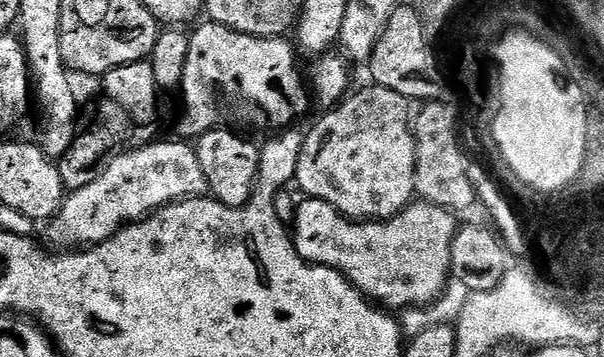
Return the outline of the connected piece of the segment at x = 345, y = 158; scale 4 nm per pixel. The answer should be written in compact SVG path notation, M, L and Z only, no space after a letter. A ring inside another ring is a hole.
M370 87L356 96L348 95L333 110L322 113L324 116L316 122L315 129L306 133L295 171L295 180L304 197L329 202L341 215L349 216L352 220L387 220L402 212L417 196L415 133L413 112L407 109L409 101L400 92Z

